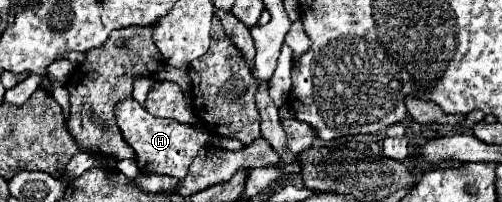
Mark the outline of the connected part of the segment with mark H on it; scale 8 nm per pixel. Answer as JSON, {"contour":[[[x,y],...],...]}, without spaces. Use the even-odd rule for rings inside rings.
{"contour":[[[125,99],[117,103],[115,107],[115,117],[117,125],[125,137],[125,141],[135,149],[137,153],[137,165],[141,173],[163,173],[163,175],[173,175],[183,179],[189,171],[191,161],[199,153],[199,149],[207,143],[209,133],[193,127],[179,123],[175,119],[157,119],[147,113],[145,107],[141,107],[135,99]]]}

